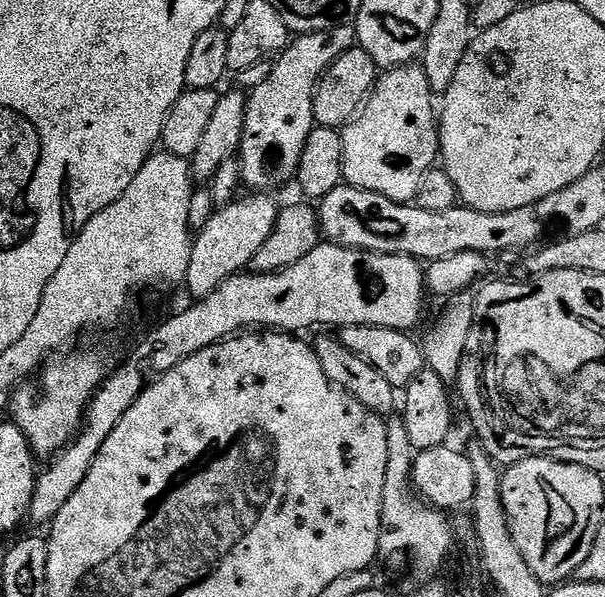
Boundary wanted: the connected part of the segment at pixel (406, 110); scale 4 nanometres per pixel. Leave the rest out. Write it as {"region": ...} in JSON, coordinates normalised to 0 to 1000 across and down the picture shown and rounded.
{"region":[[[694,107],[658,111],[653,117],[623,129],[615,156],[608,159],[592,196],[567,213],[562,233],[569,250],[567,303],[612,322],[625,322],[653,338],[679,340],[698,308],[698,295],[722,276],[727,261],[727,221],[724,216],[724,178],[704,134],[701,112]]]}

